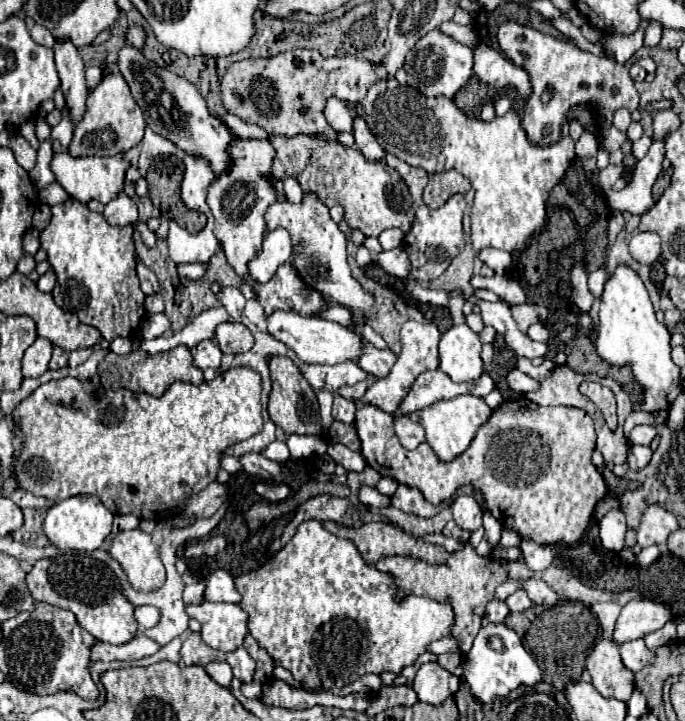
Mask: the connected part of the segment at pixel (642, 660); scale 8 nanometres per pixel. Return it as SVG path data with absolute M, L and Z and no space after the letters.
M636 639L636 641L628 641L624 645L620 645L620 655L622 655L622 661L624 665L632 671L632 673L638 673L650 659L650 651L648 647L644 645L642 639Z

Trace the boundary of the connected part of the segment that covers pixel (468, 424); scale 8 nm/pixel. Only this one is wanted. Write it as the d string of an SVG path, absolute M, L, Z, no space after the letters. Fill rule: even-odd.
M460 395L454 399L446 399L446 401L438 401L432 403L424 409L418 409L414 413L410 413L410 419L424 425L426 429L426 443L434 449L434 453L440 457L440 461L452 461L456 455L460 455L470 441L474 439L478 427L492 415L492 409L484 403L482 397L476 395Z

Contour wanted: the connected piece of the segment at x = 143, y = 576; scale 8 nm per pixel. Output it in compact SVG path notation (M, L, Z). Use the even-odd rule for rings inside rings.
M132 529L112 535L110 555L122 565L136 591L154 591L164 583L164 565L148 533Z

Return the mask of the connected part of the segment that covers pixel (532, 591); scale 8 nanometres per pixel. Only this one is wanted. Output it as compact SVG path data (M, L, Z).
M528 579L524 583L524 589L528 597L532 599L532 603L536 605L556 605L560 601L560 595L548 583L538 581L538 579Z

